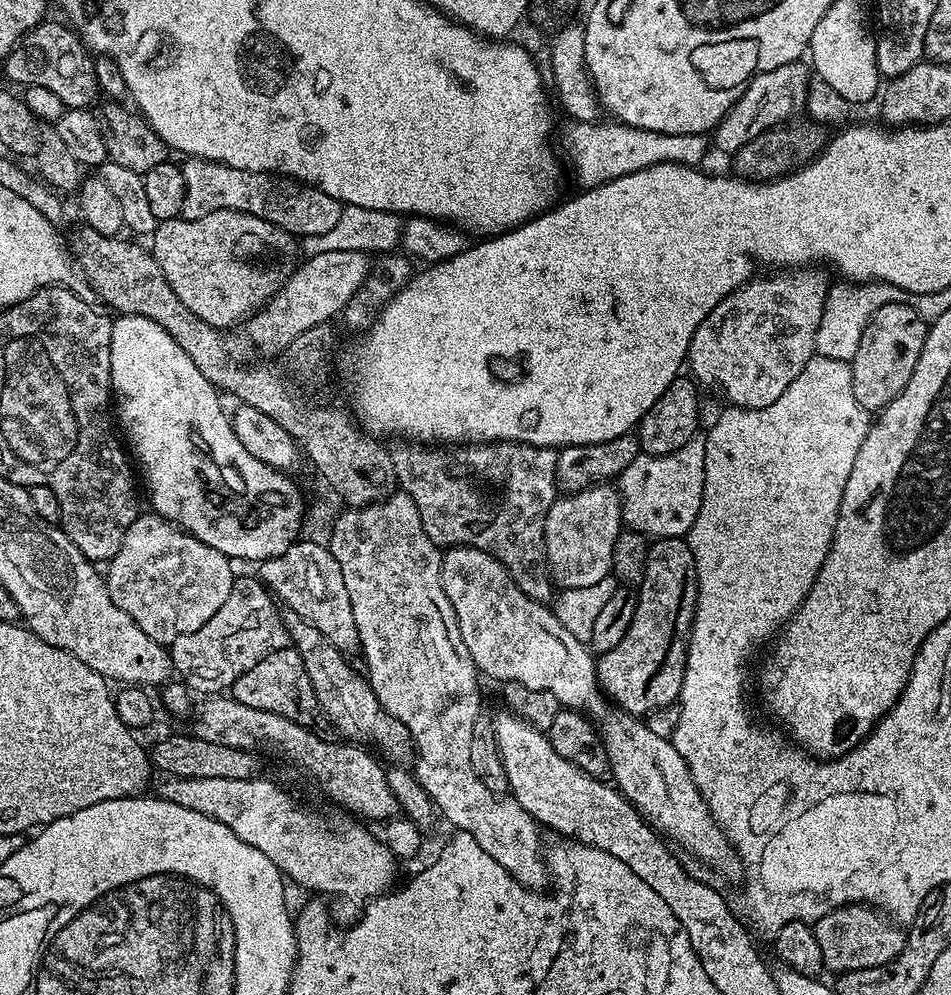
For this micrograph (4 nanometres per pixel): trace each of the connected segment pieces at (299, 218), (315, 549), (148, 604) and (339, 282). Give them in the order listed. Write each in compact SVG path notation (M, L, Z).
M195 158L185 159L182 167L186 178L186 202L182 216L186 220L197 220L214 210L234 210L262 218L297 238L303 238L334 230L338 218L342 218L345 205L340 201L330 198L330 194L320 188L312 188L287 176L238 170L229 164Z
M303 540L289 546L282 554L263 561L259 565L259 579L287 611L310 622L310 626L319 630L339 652L355 653L360 639L358 626L354 626L350 594L346 594L346 581L342 579L342 566L338 566L334 554L323 543Z
M137 515L130 530L126 530L118 554L107 561L106 579L114 606L126 610L138 622L142 634L150 634L152 640L170 646L174 638L202 630L218 614L222 602L230 595L234 564L169 520L147 515Z
M330 250L326 254L314 254L297 263L296 271L273 299L248 318L244 327L249 340L266 353L279 355L302 334L302 330L327 324L333 319L331 316L339 317L358 288L368 282L368 260L370 256L367 252Z

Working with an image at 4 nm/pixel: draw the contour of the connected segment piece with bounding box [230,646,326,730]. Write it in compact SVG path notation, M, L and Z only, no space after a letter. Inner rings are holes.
M291 646L266 654L262 662L250 666L246 674L232 683L230 695L233 700L242 702L242 706L254 706L254 710L270 710L270 714L290 718L304 728L319 729L319 724L323 725L326 720L320 710L318 694L314 694L314 686L310 686L310 674L306 674L302 654L298 654L298 650Z

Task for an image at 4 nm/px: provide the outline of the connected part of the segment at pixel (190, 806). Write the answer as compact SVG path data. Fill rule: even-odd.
M168 776L154 789L155 795L166 802L174 802L174 806L186 806L186 810L194 810L194 814L206 814L206 818L214 818L222 822L224 828L234 830L243 844L254 846L257 852L264 855L273 867L280 871L280 875L309 888L312 894L328 896L344 896L334 904L334 920L337 925L348 926L359 917L363 907L377 896L385 895L393 887L396 880L396 855L391 852L383 839L363 828L365 825L347 824L340 820L335 824L324 816L315 816L307 812L290 793L279 788L272 780L253 778L180 778Z

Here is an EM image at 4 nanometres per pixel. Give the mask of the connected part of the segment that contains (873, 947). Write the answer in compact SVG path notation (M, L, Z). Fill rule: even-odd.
M847 904L844 908L836 908L830 914L823 916L822 919L815 921L814 928L816 928L814 943L822 950L825 969L829 973L832 971L832 974L877 968L898 958L898 954L906 946L906 932L901 925L885 915L883 911L863 904Z

